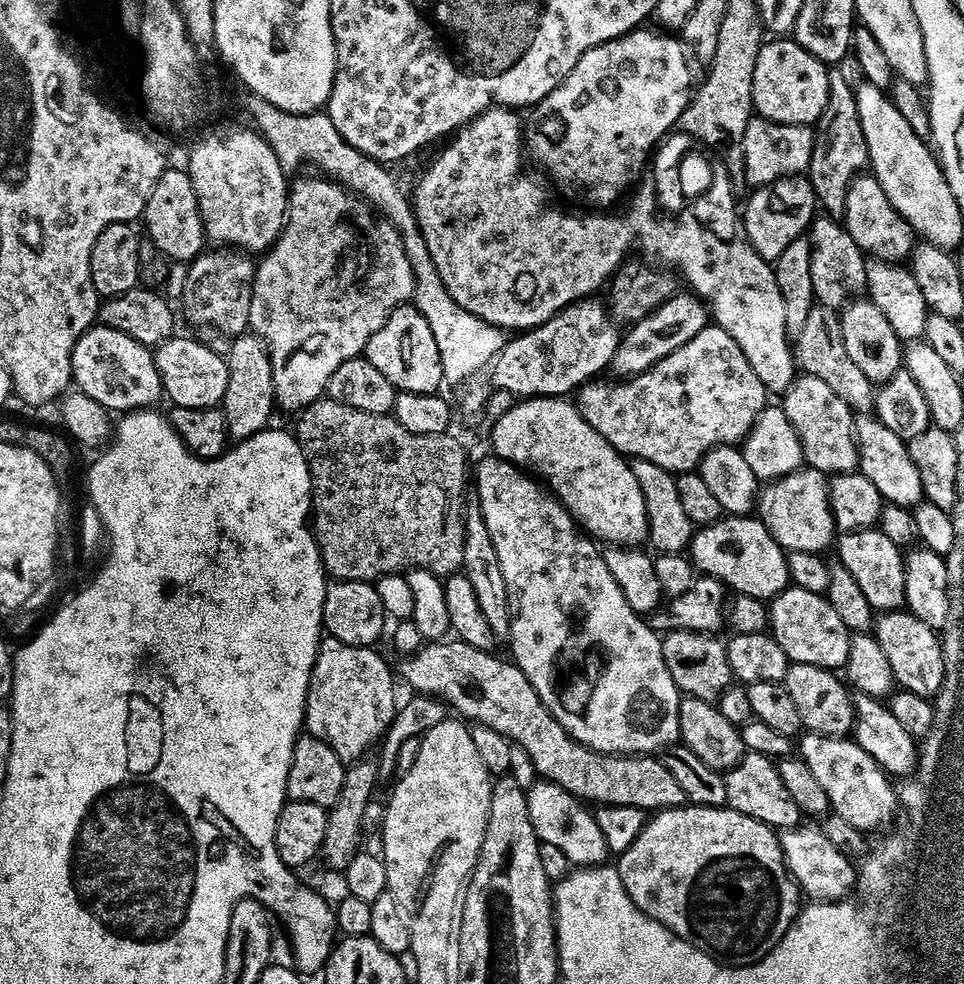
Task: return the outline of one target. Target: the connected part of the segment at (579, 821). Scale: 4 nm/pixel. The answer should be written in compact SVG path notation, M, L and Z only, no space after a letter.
M536 783L540 784L534 785L528 792L528 809L541 844L549 844L554 846L554 850L562 850L569 865L580 870L607 865L610 853L606 846L606 838L602 838L602 830L598 826L595 815L575 796L559 788L557 784Z

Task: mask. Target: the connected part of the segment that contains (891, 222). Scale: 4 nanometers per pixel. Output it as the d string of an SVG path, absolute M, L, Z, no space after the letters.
M862 174L852 183L848 191L848 201L844 207L842 223L847 228L850 238L858 242L865 257L882 260L889 264L899 265L912 252L914 233L908 221L894 210L882 186L872 174Z

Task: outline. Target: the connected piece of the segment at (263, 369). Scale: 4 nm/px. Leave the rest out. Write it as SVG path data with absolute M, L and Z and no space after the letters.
M254 334L235 337L231 341L232 349L226 352L230 384L226 386L226 398L222 405L224 422L227 428L227 439L232 442L243 442L254 438L269 427L272 420L272 408L275 407L273 390L273 364L268 358L266 346Z

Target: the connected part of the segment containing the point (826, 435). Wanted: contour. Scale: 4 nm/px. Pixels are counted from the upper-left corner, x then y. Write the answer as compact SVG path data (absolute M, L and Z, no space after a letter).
M801 375L792 389L783 397L782 407L799 434L804 447L804 458L809 468L845 476L860 467L860 449L856 443L854 415L848 409L848 400L839 396L830 385L817 376Z

